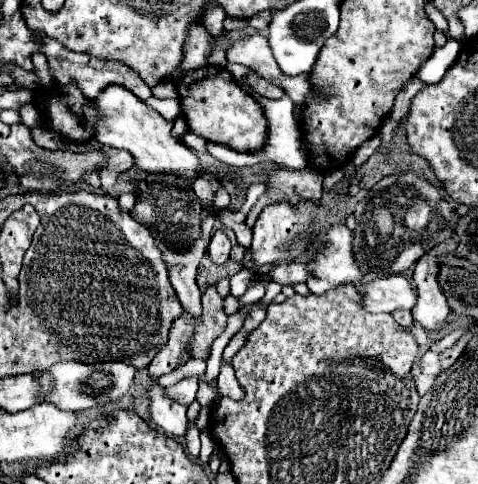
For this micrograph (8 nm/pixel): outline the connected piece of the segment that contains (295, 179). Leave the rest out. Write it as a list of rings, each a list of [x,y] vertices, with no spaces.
[[[280,168],[276,172],[270,172],[268,180],[270,180],[270,188],[266,194],[262,194],[258,198],[258,202],[254,204],[250,212],[246,216],[246,225],[250,228],[258,218],[258,212],[264,208],[264,204],[270,204],[270,200],[320,200],[322,196],[322,174],[314,172],[312,168],[304,168],[304,170],[286,170]]]

